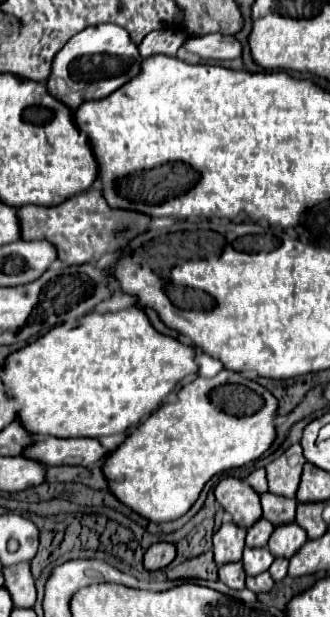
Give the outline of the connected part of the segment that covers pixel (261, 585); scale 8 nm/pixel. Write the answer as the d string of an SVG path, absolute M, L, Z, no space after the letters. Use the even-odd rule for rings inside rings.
M269 571L255 575L255 577L247 577L247 589L251 589L253 593L269 593L273 589L273 577L269 575Z

